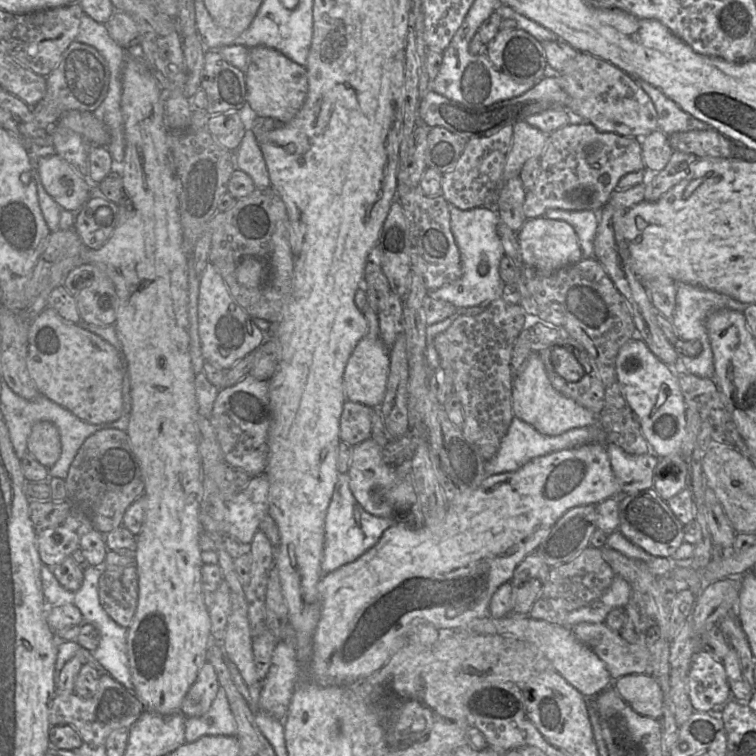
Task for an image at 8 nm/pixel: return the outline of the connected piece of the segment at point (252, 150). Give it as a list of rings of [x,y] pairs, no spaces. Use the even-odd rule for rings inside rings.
[[[246,130],[240,146],[234,152],[234,161],[236,169],[248,174],[257,189],[271,185],[263,154],[251,130]]]

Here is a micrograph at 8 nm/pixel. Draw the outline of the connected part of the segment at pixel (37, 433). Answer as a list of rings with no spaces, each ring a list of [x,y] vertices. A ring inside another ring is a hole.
[[[48,421],[36,422],[28,438],[28,453],[50,469],[61,455],[61,440],[57,427]]]

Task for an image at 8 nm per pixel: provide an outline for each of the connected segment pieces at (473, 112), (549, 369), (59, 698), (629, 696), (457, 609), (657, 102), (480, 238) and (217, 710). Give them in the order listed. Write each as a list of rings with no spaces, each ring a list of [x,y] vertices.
[[[556,74],[543,77],[524,94],[496,102],[482,108],[470,108],[433,91],[421,99],[418,116],[428,127],[441,126],[463,137],[465,140],[487,137],[497,133],[506,125],[514,125],[528,116],[548,109],[564,109],[569,112],[569,95],[558,83]]]
[[[568,336],[566,339],[557,339],[549,347],[538,352],[546,369],[547,376],[553,388],[566,398],[572,399],[577,404],[588,409],[592,413],[600,416],[605,408],[605,391],[597,371],[592,366],[592,372],[588,373],[584,369],[584,376],[578,382],[568,382],[563,379],[554,369],[551,362],[551,352],[557,346],[563,346],[570,349],[576,349],[584,354],[589,363],[589,355],[584,347],[573,337]]]
[[[100,675],[95,694],[88,699],[76,695],[54,693],[49,709],[49,722],[54,725],[70,725],[82,738],[83,743],[92,747],[101,747],[108,736],[117,729],[129,728],[139,719],[145,711],[143,705],[133,691],[125,688],[111,675]]]
[[[629,674],[614,681],[619,695],[638,714],[659,720],[664,693],[657,679],[648,674]]]
[[[599,442],[586,443],[574,448],[563,449],[528,461],[513,472],[487,476],[472,492],[466,492],[454,498],[447,506],[447,511],[437,526],[424,524],[420,529],[411,529],[403,524],[396,524],[384,531],[379,541],[355,561],[339,567],[324,575],[317,588],[321,600],[321,616],[313,637],[313,652],[308,664],[308,674],[318,685],[323,687],[348,686],[371,676],[384,666],[392,654],[408,643],[407,631],[415,620],[431,623],[437,630],[455,630],[474,619],[489,615],[489,603],[494,592],[511,581],[516,567],[529,554],[536,551],[540,543],[547,537],[557,520],[569,509],[580,505],[597,505],[607,498],[619,498],[620,485],[615,478],[606,445]]]
[[[643,80],[637,81],[654,103],[658,116],[657,129],[670,135],[675,132],[705,130],[710,128],[706,122],[695,118],[690,113],[684,111],[659,88]]]
[[[449,204],[449,210],[451,230],[461,256],[462,276],[453,283],[429,291],[428,295],[448,301],[457,309],[492,302],[501,297],[505,285],[499,274],[500,262],[505,255],[497,233],[497,226],[501,222],[499,213],[493,207],[461,210],[453,204]]]
[[[222,688],[207,713],[185,719],[185,742],[191,743],[206,735],[237,736],[237,722]]]

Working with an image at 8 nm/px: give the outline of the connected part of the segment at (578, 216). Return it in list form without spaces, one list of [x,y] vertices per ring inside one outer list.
[[[549,209],[544,217],[562,220],[571,225],[578,236],[583,258],[595,258],[594,240],[601,220],[601,209],[583,211]]]

